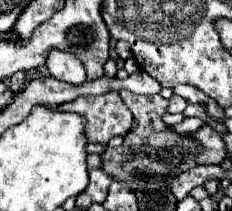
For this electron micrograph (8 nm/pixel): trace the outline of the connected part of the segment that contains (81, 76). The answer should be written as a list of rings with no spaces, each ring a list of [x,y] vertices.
[[[51,50],[47,58],[47,68],[53,78],[69,82],[69,84],[83,84],[85,82],[85,66],[83,62],[69,52]]]

